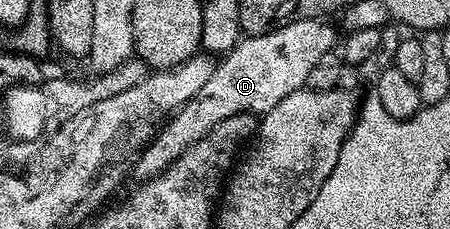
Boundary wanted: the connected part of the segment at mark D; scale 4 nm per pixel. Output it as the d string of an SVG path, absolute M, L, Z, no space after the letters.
M319 18L292 20L272 32L240 39L235 49L216 63L209 82L160 127L139 152L139 161L135 164L136 181L160 176L178 156L185 154L189 146L207 136L213 126L225 122L230 116L273 110L281 98L289 98L289 94L306 85L309 70L313 70L317 58L335 47L334 30Z

